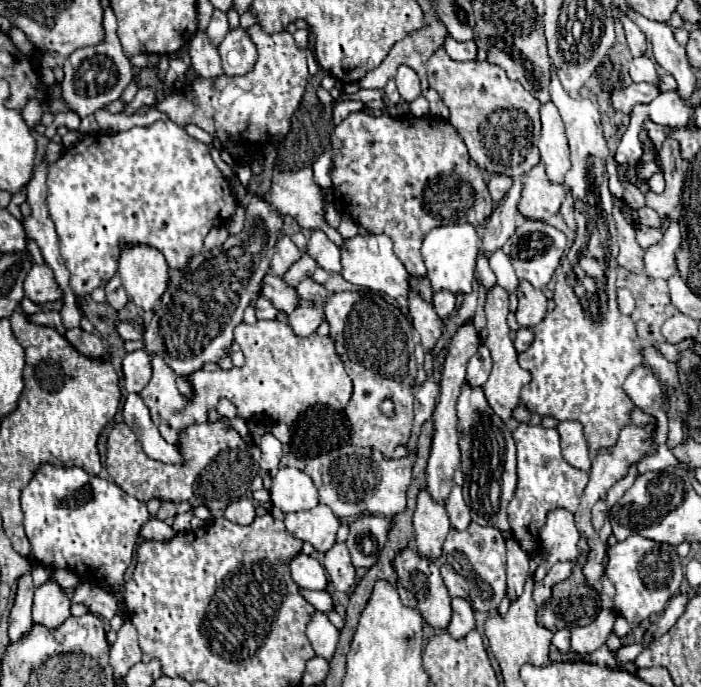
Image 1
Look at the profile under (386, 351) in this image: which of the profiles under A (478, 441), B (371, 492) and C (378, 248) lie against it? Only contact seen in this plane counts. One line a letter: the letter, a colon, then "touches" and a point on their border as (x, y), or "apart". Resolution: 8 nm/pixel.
A: apart
B: touches (373, 448)
C: touches (372, 291)

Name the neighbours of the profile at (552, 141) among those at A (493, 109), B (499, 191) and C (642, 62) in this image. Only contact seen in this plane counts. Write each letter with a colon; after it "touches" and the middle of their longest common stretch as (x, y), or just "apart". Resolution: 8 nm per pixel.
A: touches (540, 133)
B: apart
C: apart

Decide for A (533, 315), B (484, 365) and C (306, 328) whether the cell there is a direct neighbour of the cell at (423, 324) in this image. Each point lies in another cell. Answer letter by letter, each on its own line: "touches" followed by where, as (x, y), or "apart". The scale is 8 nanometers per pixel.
A: apart
B: apart
C: apart

